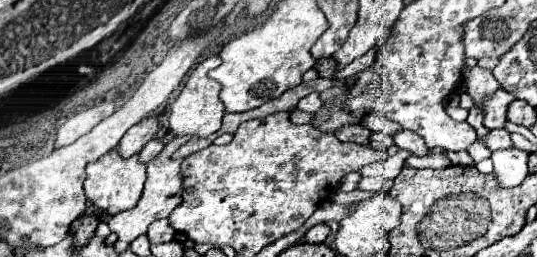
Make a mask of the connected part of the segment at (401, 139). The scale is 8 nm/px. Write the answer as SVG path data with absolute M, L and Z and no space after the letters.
M400 131L398 135L394 135L394 143L414 155L430 155L430 149L426 147L424 139L420 139L420 135L416 135L414 131Z

